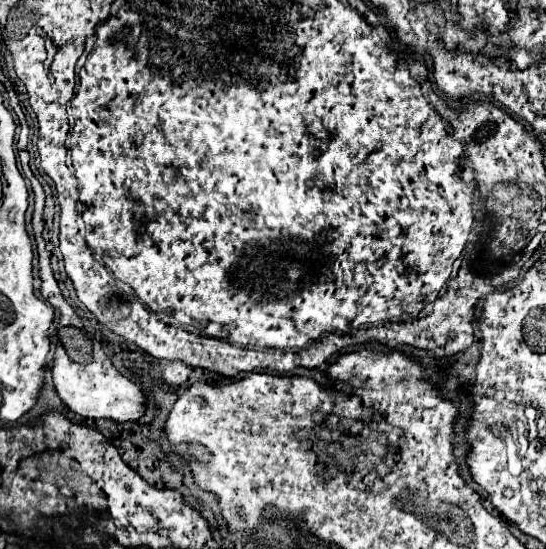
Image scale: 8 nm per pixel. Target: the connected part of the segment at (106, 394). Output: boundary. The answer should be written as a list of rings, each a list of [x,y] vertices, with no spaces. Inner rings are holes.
[[[57,344],[53,366],[51,366],[55,390],[63,404],[85,418],[111,418],[117,422],[133,422],[139,420],[143,414],[145,396],[143,392],[125,376],[121,376],[111,360],[105,356],[101,346],[93,348],[93,356],[89,362],[75,362],[69,358],[69,352],[63,344]],[[81,370],[85,370],[85,376],[81,376]]]

